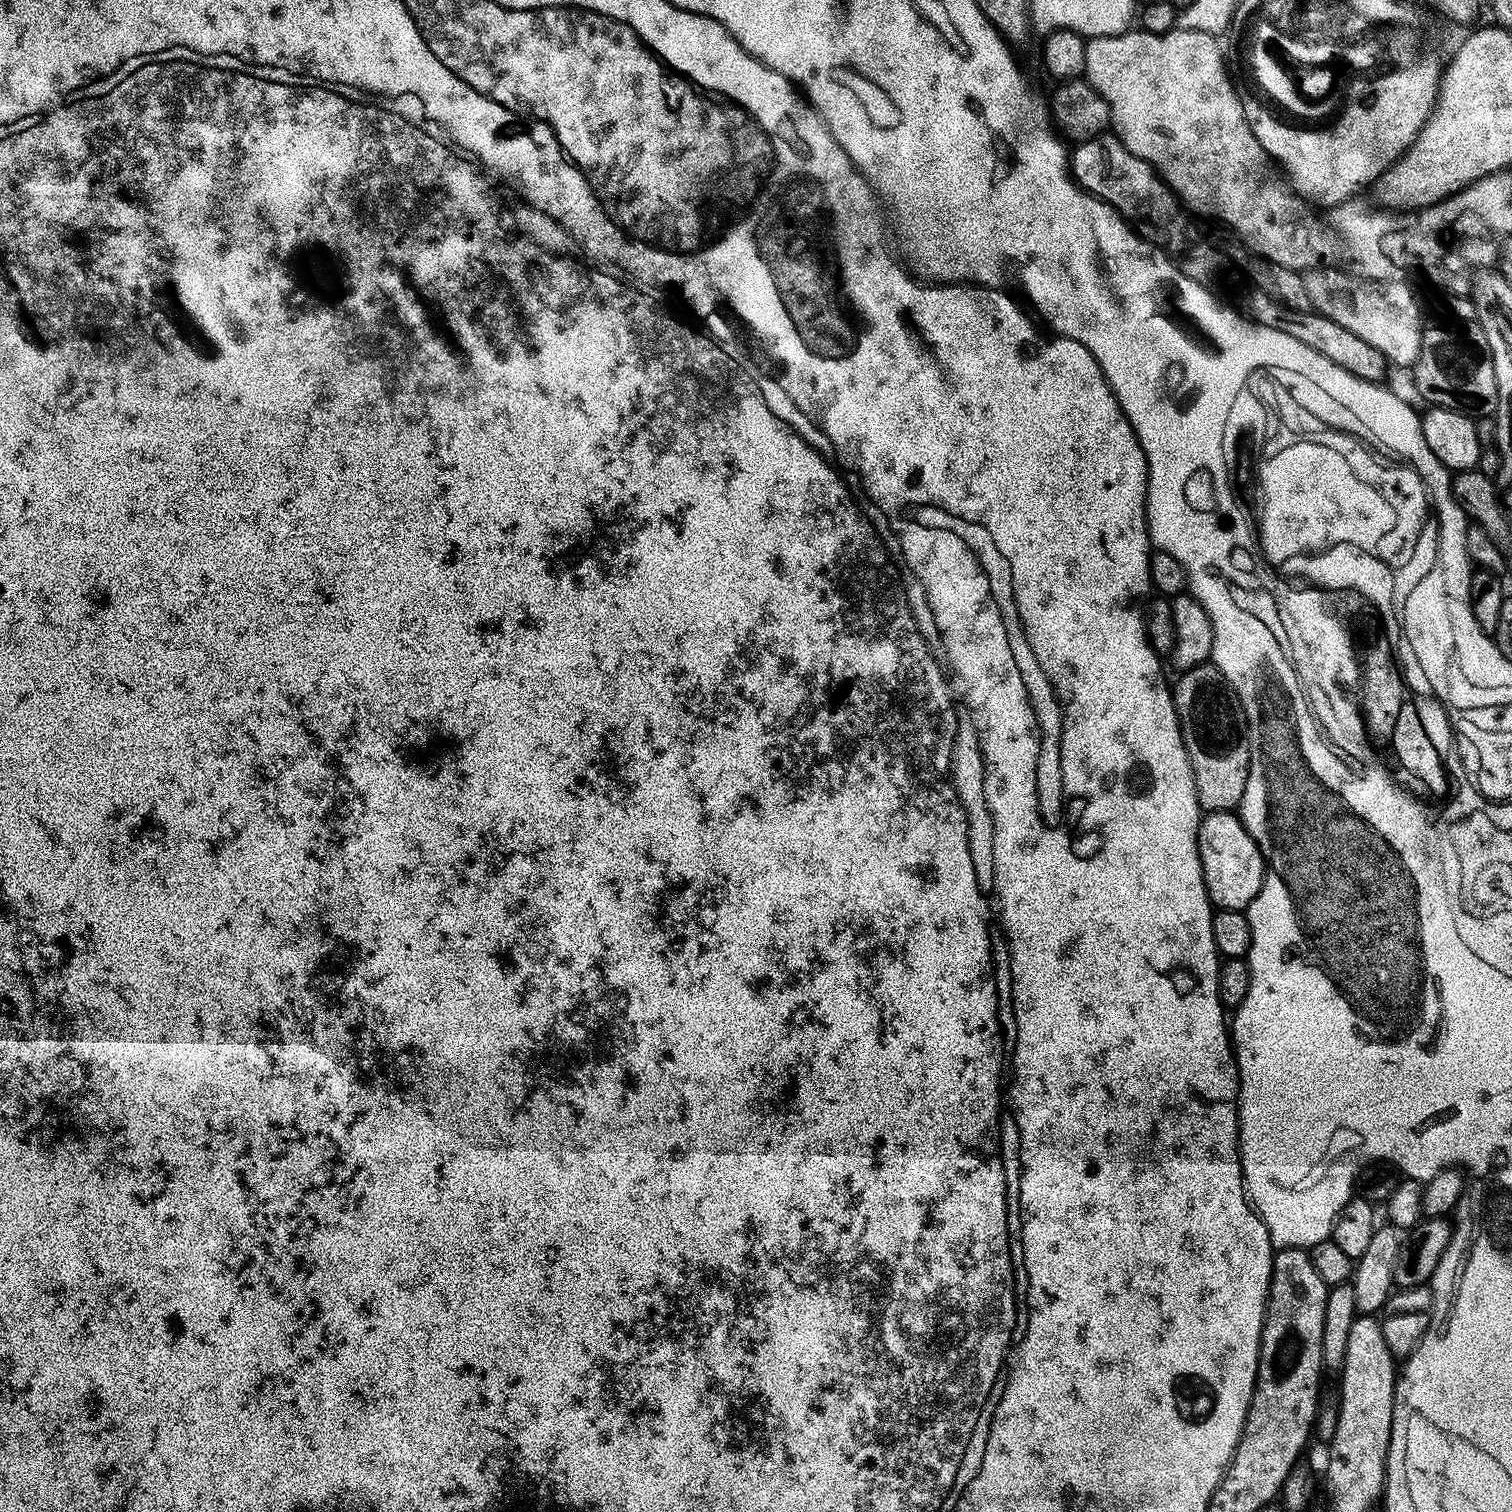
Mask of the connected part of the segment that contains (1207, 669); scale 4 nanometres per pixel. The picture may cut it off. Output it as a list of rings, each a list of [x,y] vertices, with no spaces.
[[[1211,662],[1179,673],[1172,688],[1172,701],[1180,723],[1180,733],[1192,767],[1198,802],[1205,813],[1239,809],[1250,770],[1248,722],[1236,693]]]

